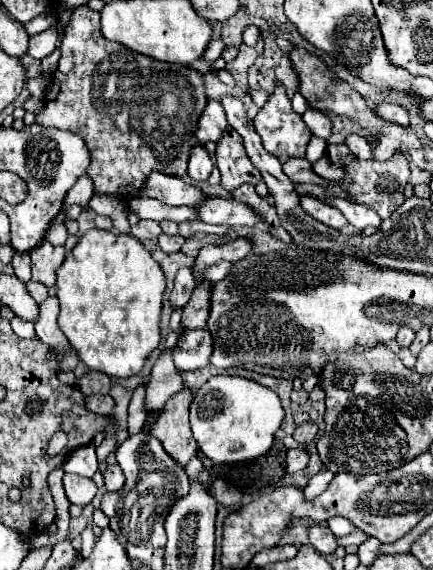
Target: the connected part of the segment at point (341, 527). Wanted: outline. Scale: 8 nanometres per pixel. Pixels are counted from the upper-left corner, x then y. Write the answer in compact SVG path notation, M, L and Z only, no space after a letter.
M342 516L330 518L327 524L329 529L337 537L347 536L357 530L352 522Z

